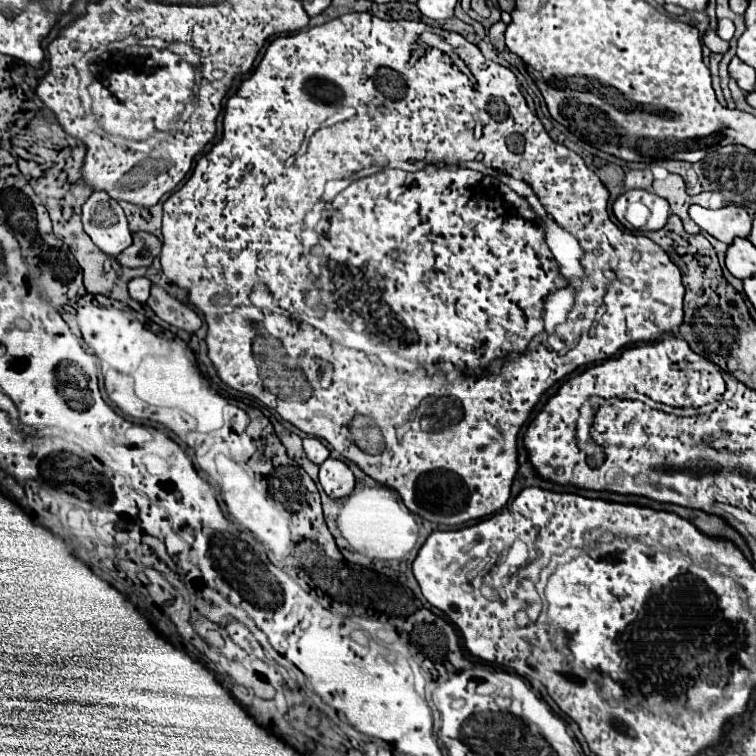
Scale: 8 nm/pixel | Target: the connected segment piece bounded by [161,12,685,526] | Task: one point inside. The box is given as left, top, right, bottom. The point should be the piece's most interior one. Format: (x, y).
(463, 268)

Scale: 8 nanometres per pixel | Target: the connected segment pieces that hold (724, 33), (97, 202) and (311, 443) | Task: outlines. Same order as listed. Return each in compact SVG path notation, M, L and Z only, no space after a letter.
M719 20L717 22L717 34L723 38L723 40L731 40L733 38L733 32L735 32L735 26L731 20Z
M93 192L83 204L83 228L99 250L117 256L131 246L131 230L123 208L105 192Z
M307 436L307 438L303 440L303 450L305 450L307 458L309 458L311 462L315 462L315 464L323 464L323 462L329 458L327 446L323 446L321 440L311 438L311 436Z

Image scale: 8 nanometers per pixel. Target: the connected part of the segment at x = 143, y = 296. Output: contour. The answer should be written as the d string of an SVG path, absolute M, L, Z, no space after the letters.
M133 278L129 282L129 294L133 300L137 302L147 302L149 294L151 294L151 280L149 278Z

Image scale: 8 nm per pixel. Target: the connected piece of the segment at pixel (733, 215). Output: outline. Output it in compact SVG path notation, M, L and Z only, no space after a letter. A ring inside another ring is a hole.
M693 204L689 216L701 230L725 244L731 244L735 236L747 236L751 232L751 216L743 206L729 204L719 210L709 210Z

